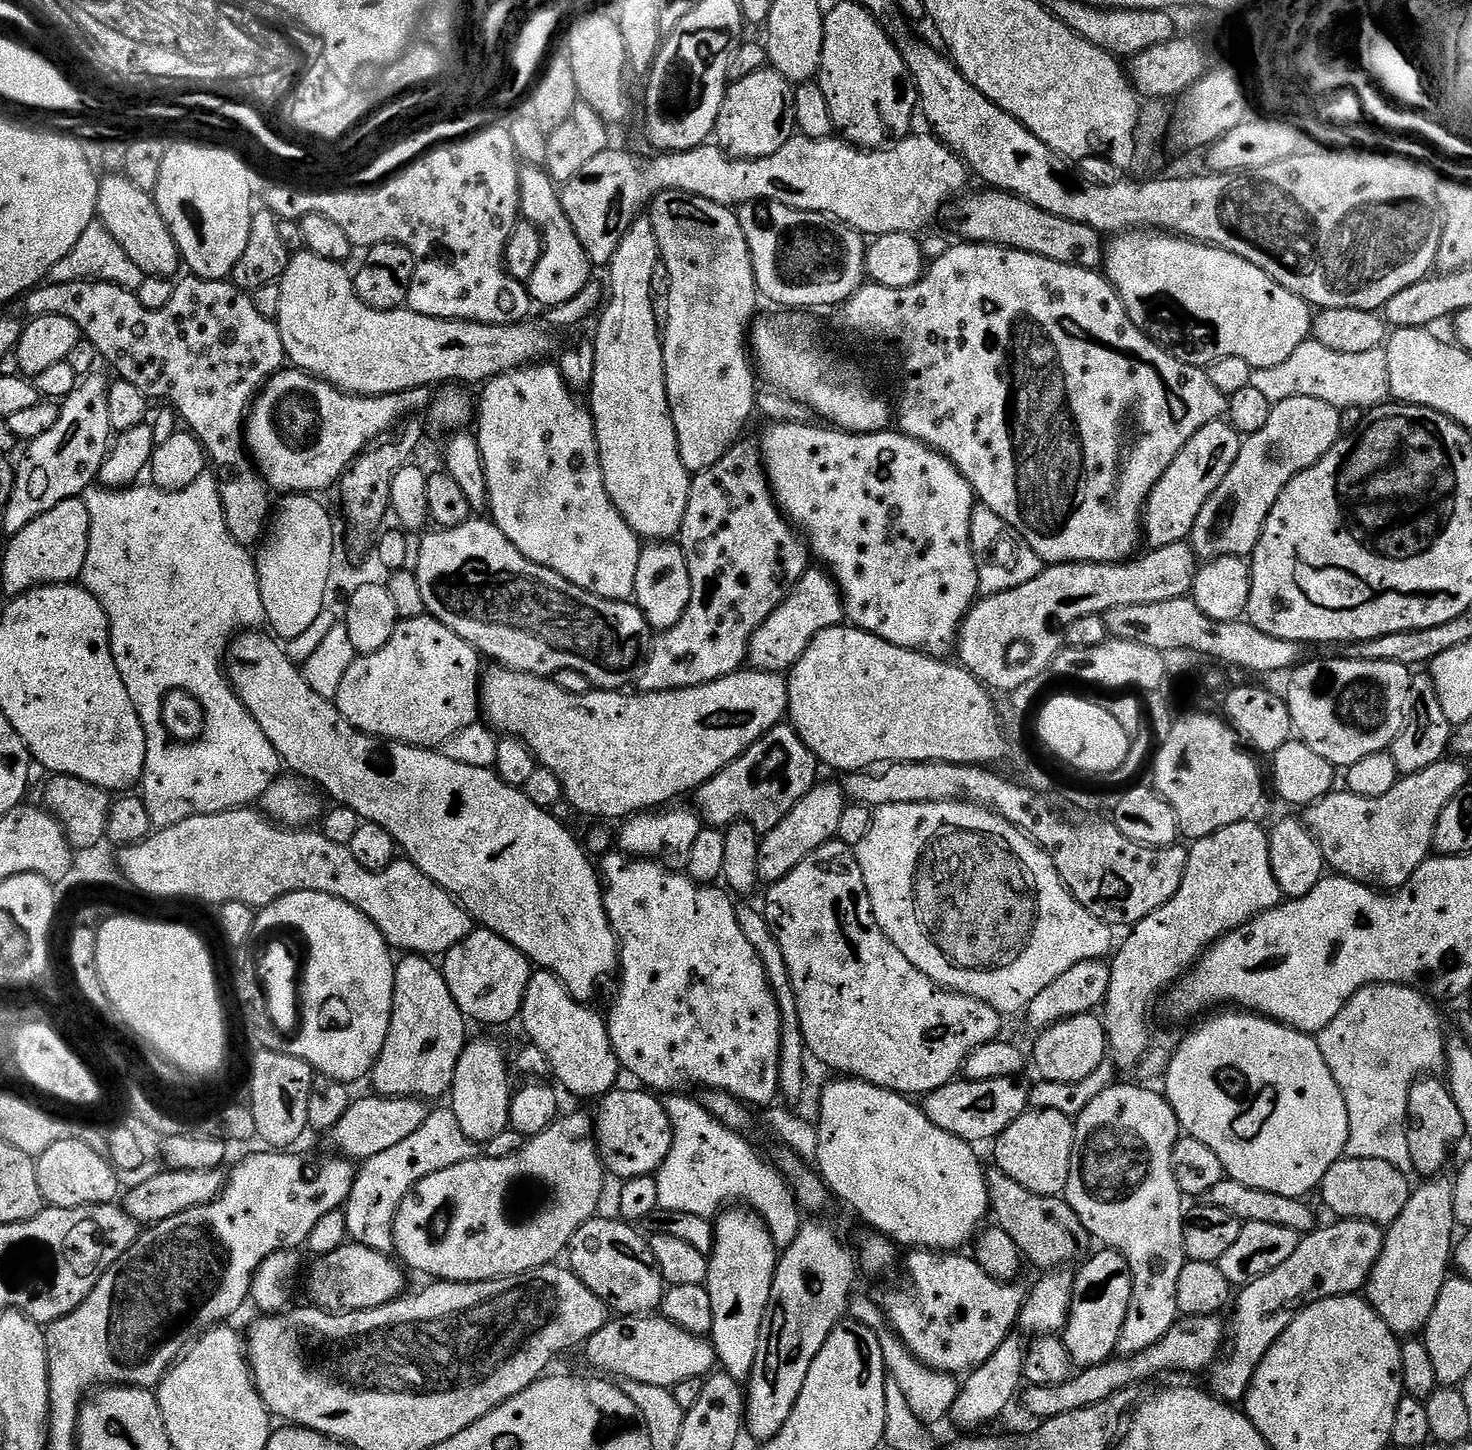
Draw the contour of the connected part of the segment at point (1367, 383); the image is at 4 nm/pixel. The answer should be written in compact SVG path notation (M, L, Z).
M1315 338L1304 344L1278 366L1257 368L1252 374L1252 387L1267 398L1271 405L1286 398L1322 398L1330 406L1339 408L1363 408L1371 410L1383 405L1389 399L1387 378L1387 354L1383 347L1368 350L1366 353L1346 354L1330 350Z

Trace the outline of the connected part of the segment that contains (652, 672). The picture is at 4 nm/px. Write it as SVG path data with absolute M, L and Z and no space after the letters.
M738 442L735 444L717 464L710 466L710 470L695 473L692 476L690 498L686 502L686 518L682 518L682 526L678 537L678 543L686 558L686 566L690 570L690 606L686 610L682 622L678 622L678 626L674 626L669 632L659 633L653 639L652 647L648 649L648 661L645 662L644 671L638 677L638 684L641 684L639 687L645 692L669 692L675 688L697 688L700 684L709 684L718 678L741 671L748 659L748 644L752 640L752 635L778 610L780 604L788 598L788 595L810 567L809 545L801 539L797 529L792 527L784 513L780 511L776 503L776 497L773 496L772 488L768 484L768 477L764 470L764 462L759 447L755 443L744 443Z

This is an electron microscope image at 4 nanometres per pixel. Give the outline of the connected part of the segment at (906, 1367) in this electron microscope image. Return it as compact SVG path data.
M853 1297L849 1301L848 1316L857 1324L864 1325L876 1333L879 1338L879 1346L882 1349L885 1369L889 1377L898 1382L908 1400L908 1404L910 1404L910 1408L912 1408L912 1412L930 1426L935 1425L934 1422L940 1421L943 1417L945 1419L951 1413L954 1398L957 1397L959 1392L959 1381L951 1373L934 1371L933 1368L918 1362L910 1354L905 1344L888 1327L887 1317L877 1301L874 1303L868 1298Z

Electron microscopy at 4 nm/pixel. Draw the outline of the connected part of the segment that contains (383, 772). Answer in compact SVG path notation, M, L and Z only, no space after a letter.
M249 630L237 635L232 641L228 655L226 657L226 671L228 681L232 683L232 688L238 694L240 701L246 706L246 710L262 726L262 734L270 738L274 750L280 756L285 769L293 768L300 776L305 776L308 780L313 780L320 788L325 788L333 796L337 805L354 810L360 816L361 821L377 824L385 828L397 845L402 849L403 855L411 863L422 870L422 874L430 877L434 883L446 889L457 902L463 904L468 915L481 928L489 928L491 932L496 932L499 936L504 936L510 941L524 957L532 961L537 969L549 968L556 972L556 976L561 980L563 987L569 996L577 1002L592 1002L596 996L596 991L600 988L604 976L608 976L617 971L620 963L620 949L616 942L616 936L612 933L612 923L608 920L608 915L604 909L604 890L601 877L598 875L598 868L591 864L589 853L555 820L553 813L546 808L540 808L532 804L527 794L519 789L502 782L492 768L479 768L478 766L466 766L462 762L454 762L446 758L439 751L431 748L414 748L411 744L397 744L395 742L377 742L373 737L358 731L336 708L335 703L310 690L306 682L303 671L291 661L285 649L271 635L263 636L263 631Z

